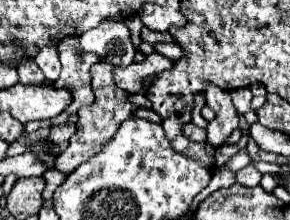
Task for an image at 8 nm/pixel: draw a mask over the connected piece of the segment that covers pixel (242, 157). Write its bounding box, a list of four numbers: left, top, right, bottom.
[224,149,250,171]

